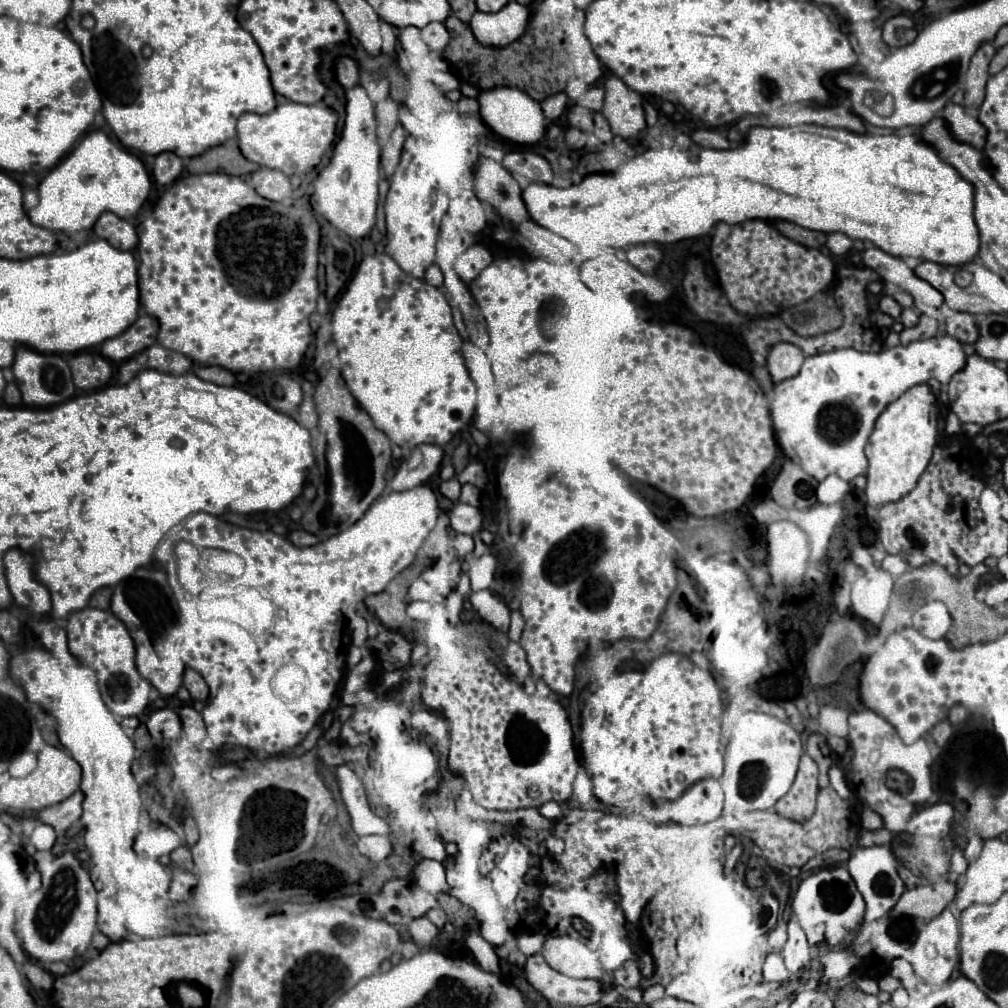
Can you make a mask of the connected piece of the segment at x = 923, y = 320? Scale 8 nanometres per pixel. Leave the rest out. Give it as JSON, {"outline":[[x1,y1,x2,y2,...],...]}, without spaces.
{"outline":[[920,314,920,322,916,326,902,330,902,344,932,338,932,336,936,336,936,332,938,332,938,320,932,316]]}

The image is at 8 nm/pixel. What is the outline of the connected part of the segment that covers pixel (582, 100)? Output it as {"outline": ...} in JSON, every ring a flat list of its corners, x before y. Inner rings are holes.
{"outline":[[592,86,592,88,588,88,588,90,578,98,578,104,586,106,586,108,590,108,590,110,594,110,594,112,598,112,598,110,602,108,602,96,604,96,602,88,600,88,600,86]]}

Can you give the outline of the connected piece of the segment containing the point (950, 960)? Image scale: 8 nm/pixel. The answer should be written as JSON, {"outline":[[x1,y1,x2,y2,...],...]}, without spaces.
{"outline":[[946,908,940,916,930,920,918,934,912,954,910,954,910,964,914,966,916,976,926,980,928,984,946,984,950,980,950,974,954,972,958,964,958,920,952,916,952,912]]}

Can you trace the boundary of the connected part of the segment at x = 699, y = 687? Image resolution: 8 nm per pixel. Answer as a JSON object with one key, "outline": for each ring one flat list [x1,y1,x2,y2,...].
{"outline":[[662,654,642,672,618,674,590,694,582,708,582,754,594,780,594,794,606,804,646,794,652,800,676,800,690,784,702,778,720,778,724,770,724,746,720,742,722,718,720,690,710,672,698,668,684,654]]}

